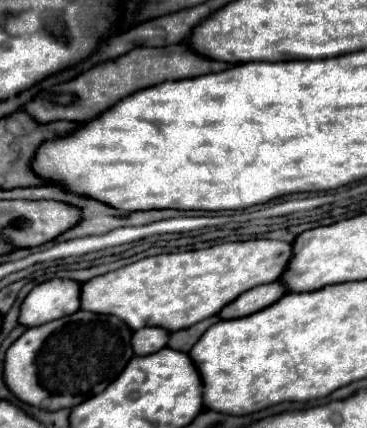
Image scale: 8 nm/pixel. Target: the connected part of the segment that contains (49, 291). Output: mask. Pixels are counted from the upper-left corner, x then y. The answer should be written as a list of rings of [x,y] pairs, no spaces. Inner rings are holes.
[[[49,280],[35,286],[21,304],[19,324],[25,328],[47,324],[79,310],[79,284],[73,280]]]

